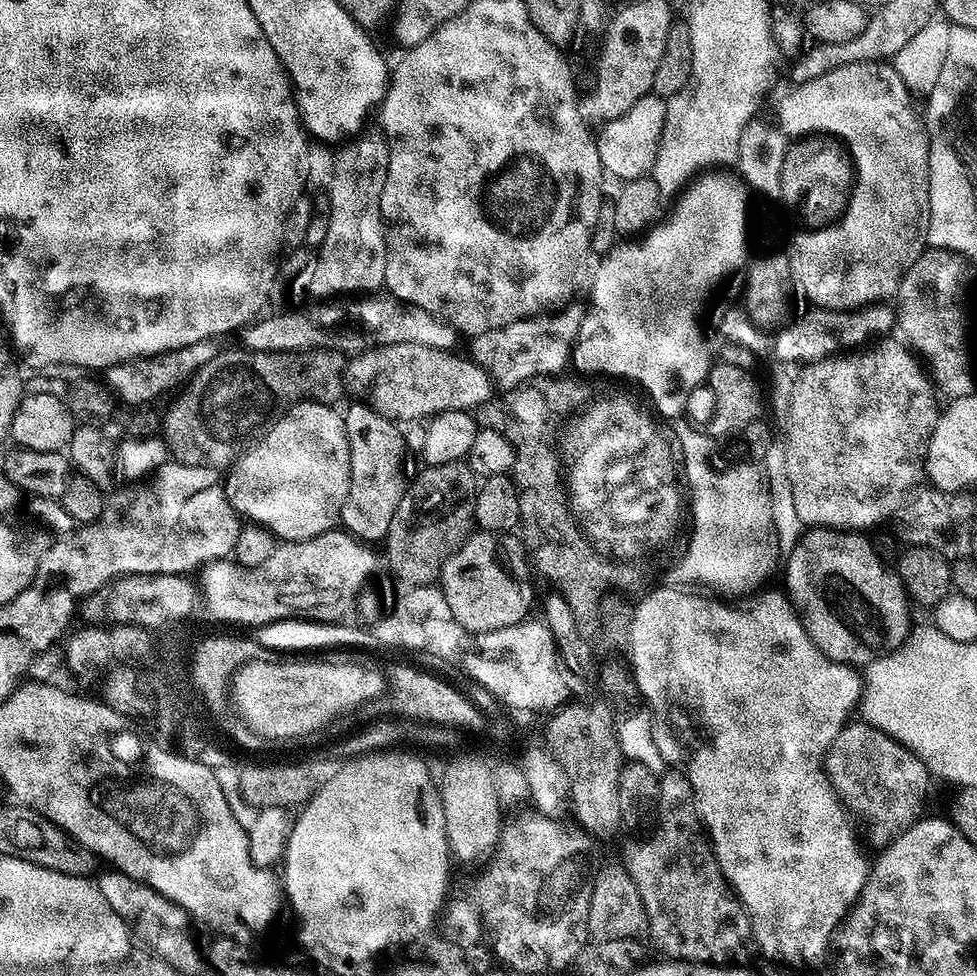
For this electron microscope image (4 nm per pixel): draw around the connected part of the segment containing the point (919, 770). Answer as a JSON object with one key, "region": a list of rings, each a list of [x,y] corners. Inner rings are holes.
{"region":[[[865,720],[849,721],[838,732],[827,750],[824,769],[832,785],[842,795],[845,805],[852,808],[860,806],[862,813],[876,822],[888,822],[889,826],[894,828],[892,830],[896,832],[904,831],[921,817],[928,784],[932,782],[928,768],[913,751]]]}

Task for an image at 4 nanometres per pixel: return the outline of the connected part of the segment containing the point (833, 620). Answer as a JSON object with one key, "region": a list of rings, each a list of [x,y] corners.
{"region":[[[813,527],[805,531],[804,537],[794,546],[794,550],[786,557],[786,564],[786,595],[800,613],[804,629],[810,634],[814,646],[818,646],[826,658],[849,666],[867,666],[897,652],[908,641],[908,635],[914,627],[908,591],[900,581],[899,571],[892,569],[891,572],[887,568],[889,565],[881,559],[867,535],[859,531]]]}

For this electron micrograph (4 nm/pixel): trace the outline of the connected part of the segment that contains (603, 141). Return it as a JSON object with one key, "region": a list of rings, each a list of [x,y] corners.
{"region":[[[649,94],[638,98],[638,102],[634,102],[634,106],[630,106],[630,110],[626,110],[626,114],[622,114],[622,118],[614,118],[613,120],[604,121],[596,136],[596,145],[598,146],[598,158],[600,159],[600,167],[605,173],[608,172],[612,176],[617,176],[620,182],[637,180],[639,176],[649,175],[656,161],[658,154],[658,146],[662,138],[662,126],[666,122],[666,100],[663,96]]]}

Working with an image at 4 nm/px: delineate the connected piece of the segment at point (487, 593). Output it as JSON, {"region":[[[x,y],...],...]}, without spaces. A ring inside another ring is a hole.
{"region":[[[473,531],[463,546],[445,562],[438,587],[444,592],[446,602],[450,602],[450,614],[458,618],[465,633],[514,626],[529,615],[533,573],[523,543],[514,537],[503,532]]]}

